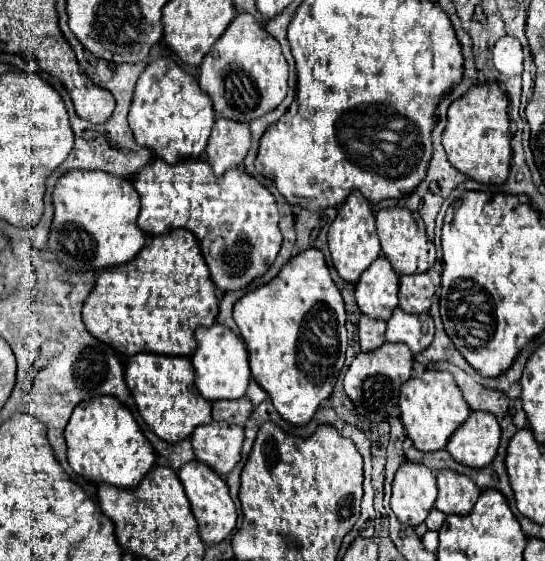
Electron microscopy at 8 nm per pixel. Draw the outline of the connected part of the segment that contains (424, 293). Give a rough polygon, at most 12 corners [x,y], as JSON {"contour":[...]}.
{"contour":[[426,273],[400,277],[406,313],[426,313],[434,285]]}

